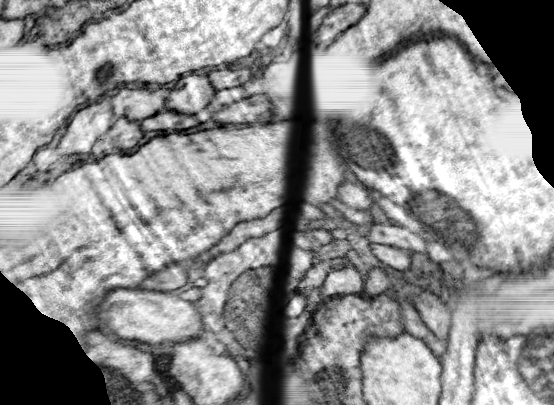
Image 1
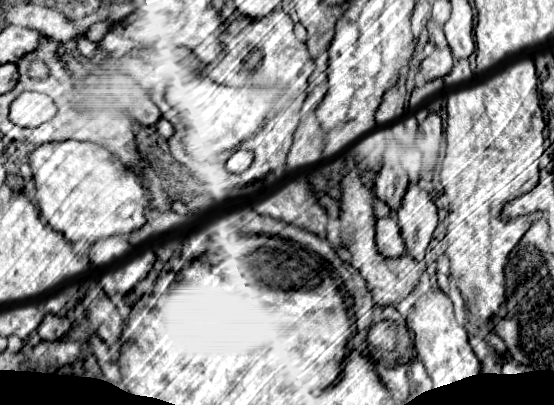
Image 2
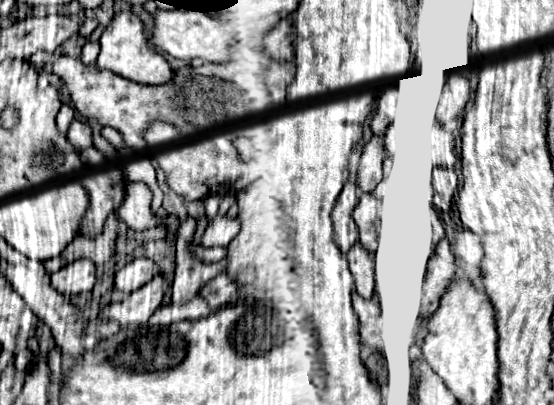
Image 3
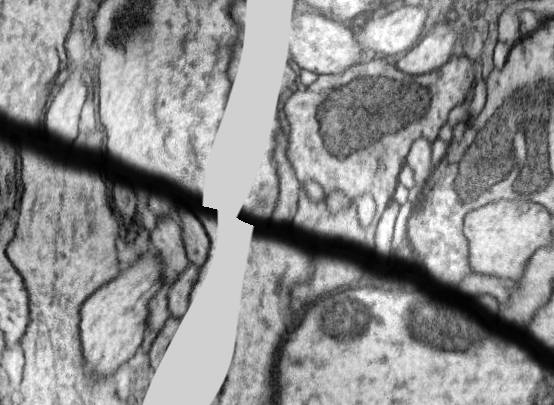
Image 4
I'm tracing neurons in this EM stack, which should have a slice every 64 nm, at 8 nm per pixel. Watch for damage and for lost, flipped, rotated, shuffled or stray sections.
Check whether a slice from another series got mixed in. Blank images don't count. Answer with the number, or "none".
none

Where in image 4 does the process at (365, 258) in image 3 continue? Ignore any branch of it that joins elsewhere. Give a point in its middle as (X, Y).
(179, 291)

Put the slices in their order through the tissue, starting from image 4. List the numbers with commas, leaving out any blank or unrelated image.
4, 1, 3, 2

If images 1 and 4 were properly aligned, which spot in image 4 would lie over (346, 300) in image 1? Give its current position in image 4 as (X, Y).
(417, 240)

